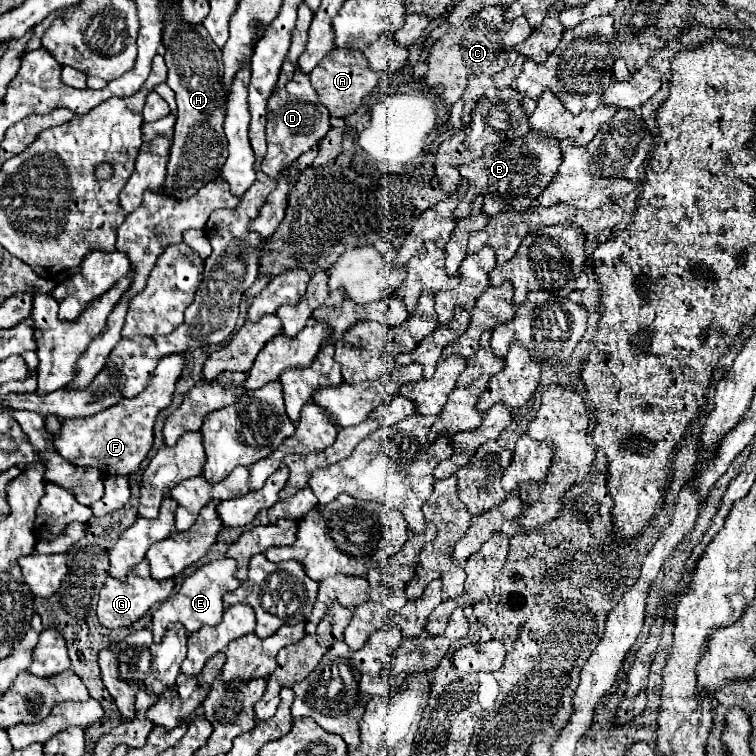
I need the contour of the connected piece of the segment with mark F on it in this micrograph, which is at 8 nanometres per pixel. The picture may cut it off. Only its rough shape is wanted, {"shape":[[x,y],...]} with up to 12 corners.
{"shape":[[184,354],[134,398],[66,420],[56,452],[104,476],[136,472],[172,402]]}

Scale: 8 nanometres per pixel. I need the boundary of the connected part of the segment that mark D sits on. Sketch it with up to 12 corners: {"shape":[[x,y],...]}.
{"shape":[[298,68],[268,100],[262,172],[270,178],[330,130]]}

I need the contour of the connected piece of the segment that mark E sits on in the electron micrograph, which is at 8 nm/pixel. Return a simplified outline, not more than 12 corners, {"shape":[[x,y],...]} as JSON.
{"shape":[[236,562],[198,568],[152,614],[152,632],[220,624]]}

